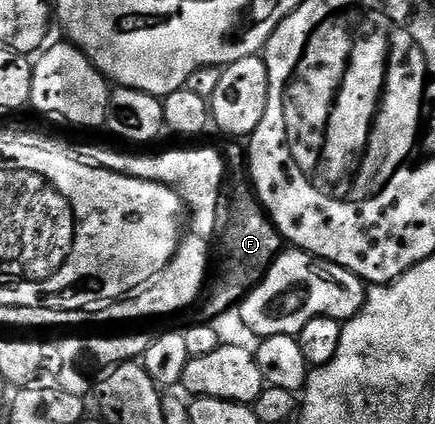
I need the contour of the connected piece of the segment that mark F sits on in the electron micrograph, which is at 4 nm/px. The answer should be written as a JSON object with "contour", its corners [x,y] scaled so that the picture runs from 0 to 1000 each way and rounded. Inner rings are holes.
{"contour":[[[520,335],[529,340],[508,342],[506,356],[520,370],[520,429],[515,436],[515,469],[510,474],[508,498],[515,502],[515,517],[506,528],[506,550],[510,559],[497,571],[497,623],[501,613],[501,634],[497,630],[487,642],[487,667],[480,672],[478,693],[483,700],[462,710],[453,752],[464,759],[499,757],[499,745],[510,745],[529,724],[554,719],[556,705],[591,675],[607,656],[607,646],[621,632],[621,620],[637,608],[639,597],[651,592],[653,568],[639,540],[632,538],[611,498],[602,493],[602,481],[593,465],[584,460],[582,441],[570,422],[570,377],[561,366],[561,349],[547,335]]]}

